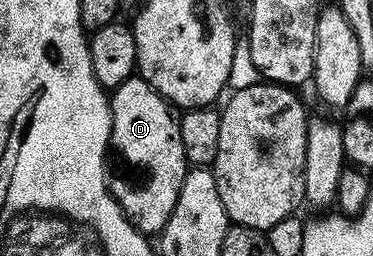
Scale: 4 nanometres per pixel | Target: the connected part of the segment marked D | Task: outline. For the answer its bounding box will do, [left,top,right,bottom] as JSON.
[107,75,190,235]

